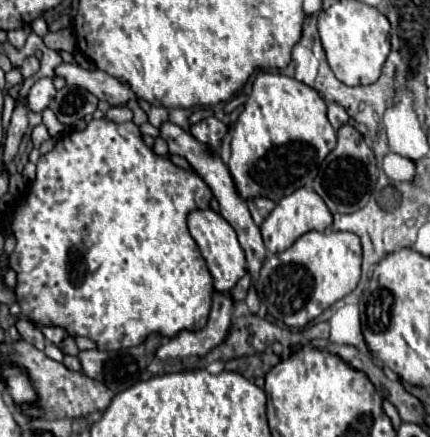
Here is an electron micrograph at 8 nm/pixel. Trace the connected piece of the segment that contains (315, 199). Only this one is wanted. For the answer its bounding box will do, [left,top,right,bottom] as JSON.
[261,187,333,253]

